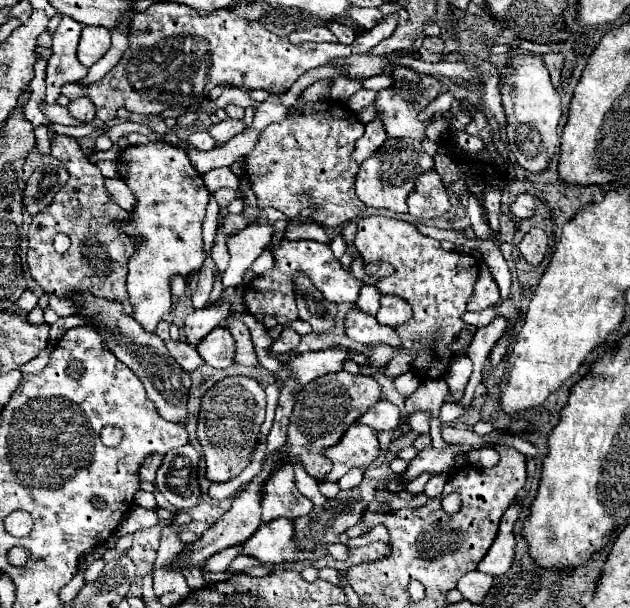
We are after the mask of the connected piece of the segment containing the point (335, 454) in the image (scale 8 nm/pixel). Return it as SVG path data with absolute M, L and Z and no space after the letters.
M358 422L352 424L352 428L348 428L348 432L344 432L344 436L340 438L340 444L324 448L324 456L328 456L334 462L324 482L338 482L352 468L366 470L378 454L380 448L376 430L362 426Z

